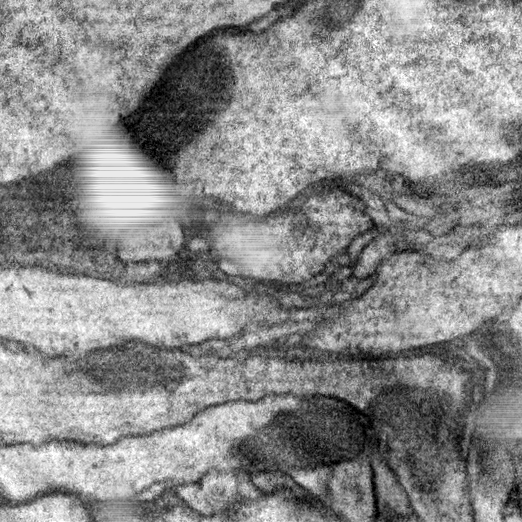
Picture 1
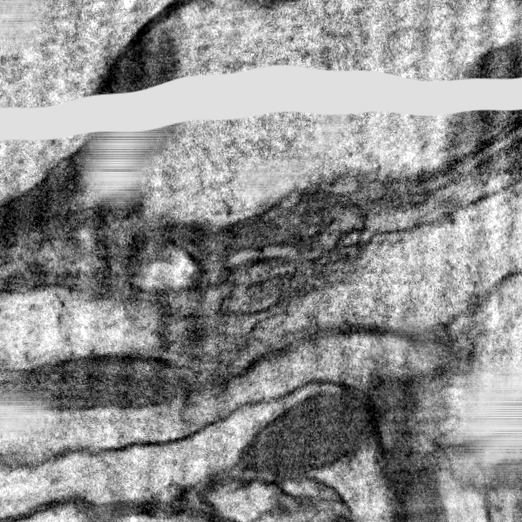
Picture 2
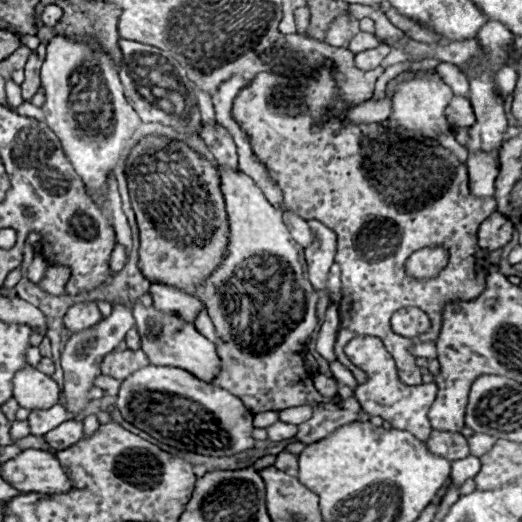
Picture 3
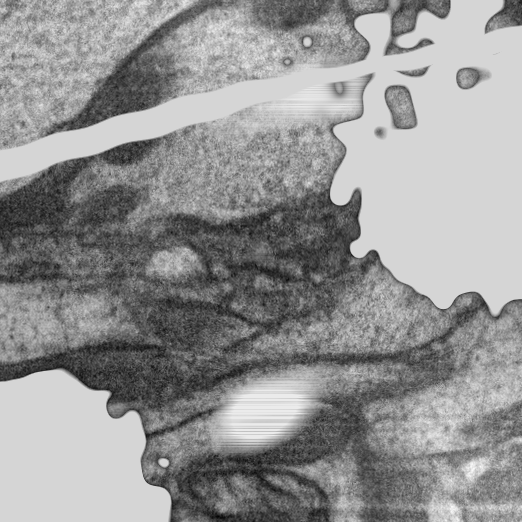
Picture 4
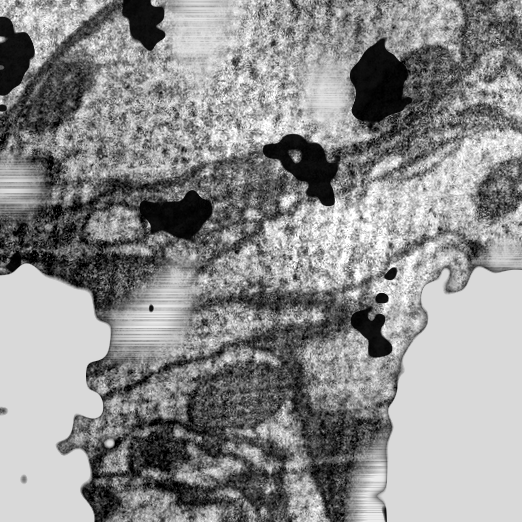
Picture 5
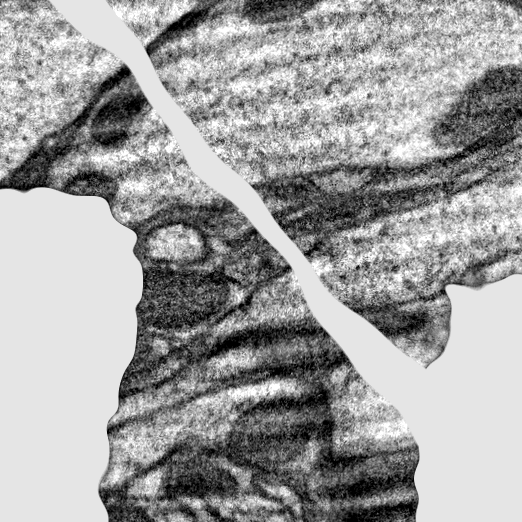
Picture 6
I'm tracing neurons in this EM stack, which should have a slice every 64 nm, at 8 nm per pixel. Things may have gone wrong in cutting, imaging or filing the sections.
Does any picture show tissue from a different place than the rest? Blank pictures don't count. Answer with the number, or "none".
3

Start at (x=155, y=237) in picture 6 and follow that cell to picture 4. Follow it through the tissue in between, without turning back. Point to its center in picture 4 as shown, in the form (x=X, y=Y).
(x=179, y=262)

